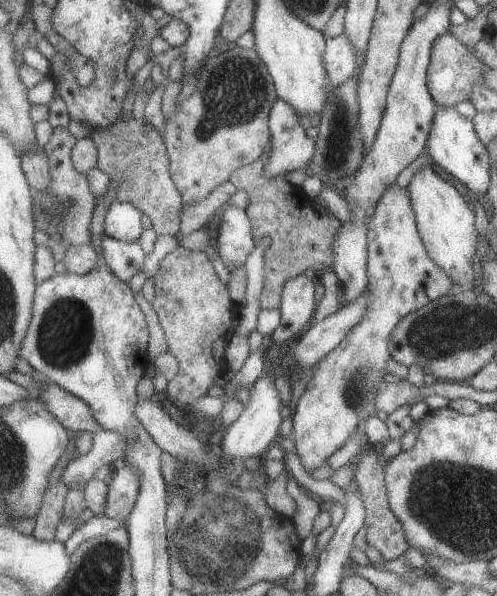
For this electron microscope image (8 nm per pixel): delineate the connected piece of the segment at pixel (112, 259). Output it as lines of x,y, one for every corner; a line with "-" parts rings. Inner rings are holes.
105,233
102,242
103,257
119,279
129,282
131,277
135,277
141,271
146,252
138,240
136,242
124,242
113,236
107,236

